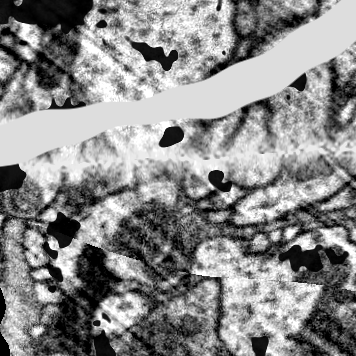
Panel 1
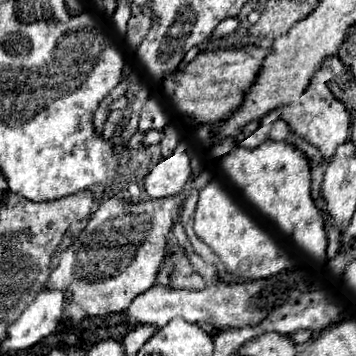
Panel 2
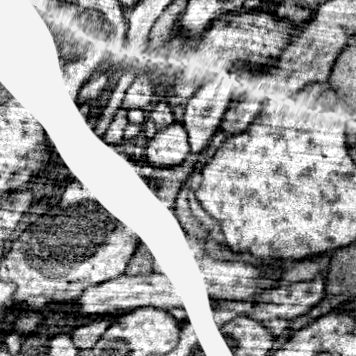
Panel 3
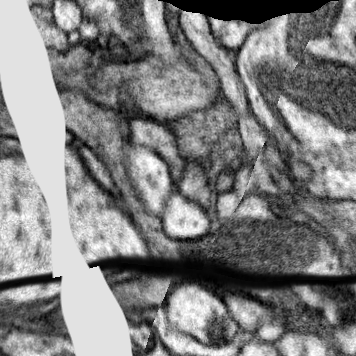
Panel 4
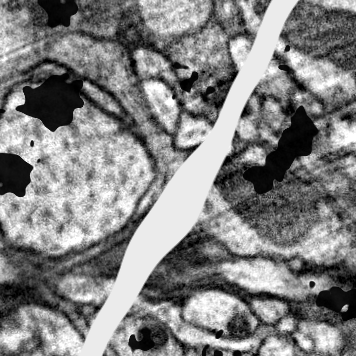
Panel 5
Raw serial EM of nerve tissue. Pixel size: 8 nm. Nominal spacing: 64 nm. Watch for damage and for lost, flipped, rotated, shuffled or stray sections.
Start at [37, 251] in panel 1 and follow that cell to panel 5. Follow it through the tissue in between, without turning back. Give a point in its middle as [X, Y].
[278, 351]

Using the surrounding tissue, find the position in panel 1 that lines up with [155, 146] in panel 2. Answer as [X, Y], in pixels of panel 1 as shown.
[224, 210]

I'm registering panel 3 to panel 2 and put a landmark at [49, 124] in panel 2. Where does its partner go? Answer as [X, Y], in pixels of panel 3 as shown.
[6, 115]

